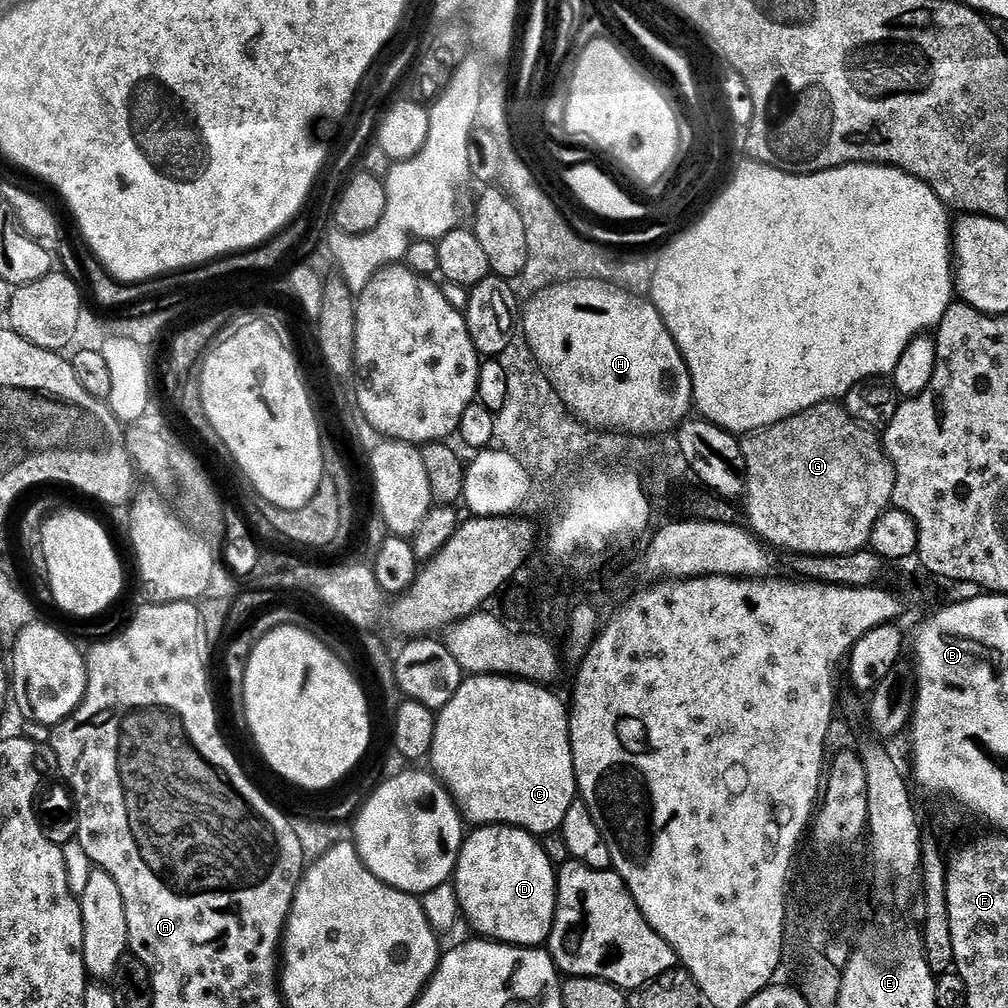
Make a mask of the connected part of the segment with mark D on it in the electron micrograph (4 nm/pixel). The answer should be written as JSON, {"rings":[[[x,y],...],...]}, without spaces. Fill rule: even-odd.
{"rings":[[[480,826],[467,833],[463,848],[460,849],[460,857],[456,863],[454,873],[454,891],[459,911],[466,919],[472,923],[473,933],[487,938],[493,942],[502,944],[515,944],[522,948],[535,948],[543,945],[549,934],[552,932],[552,923],[556,917],[556,877],[558,875],[557,865],[552,865],[552,860],[548,857],[548,852],[543,848],[541,841],[533,836],[531,832],[525,832],[523,828],[514,828],[511,826]]]}

